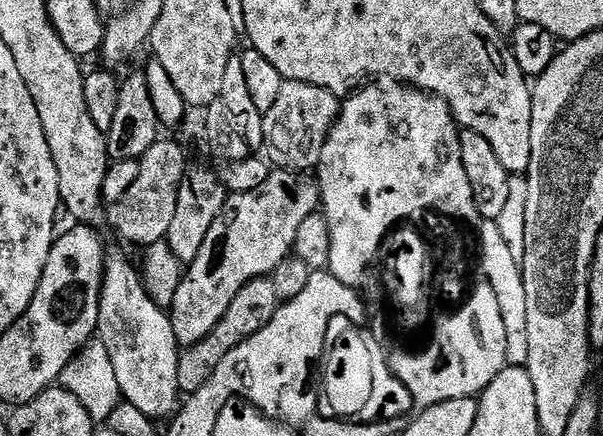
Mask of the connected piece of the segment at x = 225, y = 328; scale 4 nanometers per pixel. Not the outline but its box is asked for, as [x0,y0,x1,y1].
[178,277,279,395]

